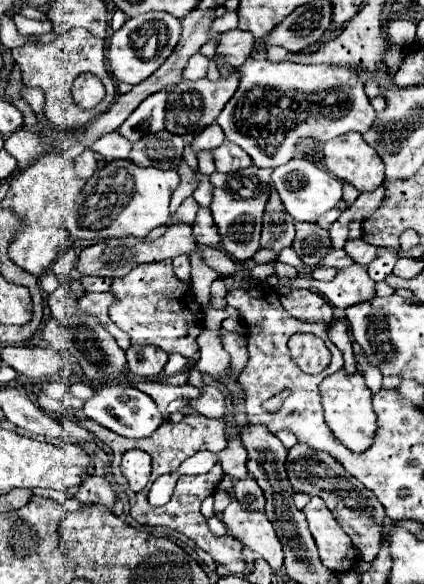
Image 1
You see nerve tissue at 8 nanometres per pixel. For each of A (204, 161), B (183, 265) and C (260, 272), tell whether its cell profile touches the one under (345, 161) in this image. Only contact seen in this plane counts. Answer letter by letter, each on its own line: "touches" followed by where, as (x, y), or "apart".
A: apart
B: apart
C: apart

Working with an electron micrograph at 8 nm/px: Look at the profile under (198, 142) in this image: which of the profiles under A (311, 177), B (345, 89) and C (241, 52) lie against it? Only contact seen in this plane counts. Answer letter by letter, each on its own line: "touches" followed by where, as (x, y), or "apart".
A: apart
B: touches (222, 130)
C: apart

